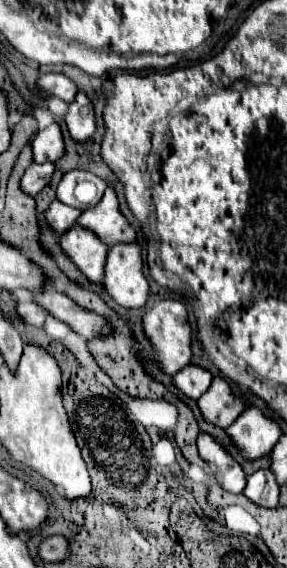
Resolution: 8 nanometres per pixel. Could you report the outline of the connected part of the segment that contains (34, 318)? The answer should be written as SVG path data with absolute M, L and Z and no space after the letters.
M17 301L17 315L25 321L25 323L29 323L29 325L33 325L33 327L43 327L43 323L45 323L45 317L49 315L45 309L41 309L37 303L33 303L33 301L27 301L27 303L23 303L23 301Z

